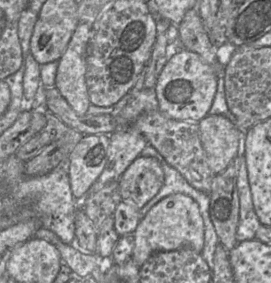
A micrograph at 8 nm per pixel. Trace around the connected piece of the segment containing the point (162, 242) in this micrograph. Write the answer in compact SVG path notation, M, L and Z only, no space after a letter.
M173 194L155 204L139 222L134 236L131 260L141 267L154 253L190 249L201 254L204 223L197 202L184 194Z

